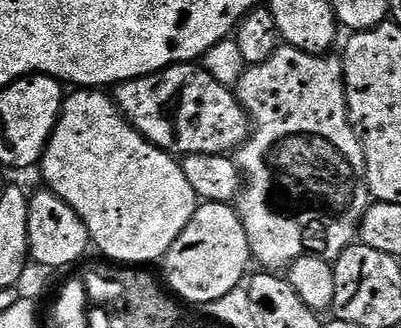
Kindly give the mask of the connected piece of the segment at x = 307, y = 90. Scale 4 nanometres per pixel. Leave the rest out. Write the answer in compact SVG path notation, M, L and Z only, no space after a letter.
M282 44L276 51L271 54L266 61L259 63L258 65L250 65L246 68L245 72L242 73L241 78L237 81L235 86L235 92L237 94L238 101L241 102L241 105L244 107L245 112L248 113L249 119L252 125L251 132L248 137L245 139L244 145L240 149L236 150L235 158L237 157L237 165L239 168L245 172L245 190L241 193L241 203L236 206L236 211L241 217L241 222L245 228L245 234L249 240L249 251L250 254L255 258L256 264L257 261L261 265L266 265L266 270L269 271L281 271L286 267L293 264L293 261L299 257L304 257L306 255L320 255L326 259L335 259L340 255L340 253L346 249L347 246L354 244L359 237L359 226L361 223L361 217L365 214L365 210L369 208L371 204L371 194L369 192L369 187L365 183L365 156L363 155L363 147L361 146L361 139L357 136L357 132L353 130L353 124L349 121L349 108L345 106L345 70L343 68L343 61L340 56L337 57L327 57L331 55L322 55L320 52L309 52L305 49L297 48L290 44Z

